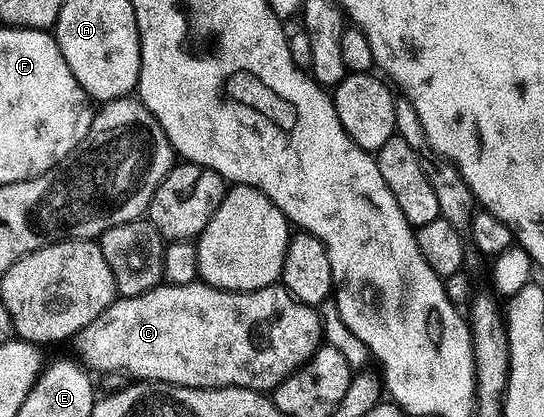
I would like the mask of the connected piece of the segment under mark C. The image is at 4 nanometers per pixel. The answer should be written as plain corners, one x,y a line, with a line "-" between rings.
195,282
192,284
168,284
161,283
157,288
148,290
144,294
139,296
124,296
115,299
114,303
102,313
101,316
95,318
94,323
89,324
86,328
82,329
76,337
76,343
78,343
78,348
82,351
82,357
80,357
81,363
85,365
87,369
93,370
95,373
101,374
104,372
111,372
112,370
124,370
125,372
131,372
139,381
142,382
157,382
159,384
179,384
185,388
250,388
253,392
260,392
263,394
269,393
275,388
280,382
284,382
284,378
288,378
295,370
301,366
301,364
306,363
309,360
310,355
315,352
316,349
323,343
323,331
322,331
322,320
319,313
315,311
311,305
300,303
295,296
289,292
287,288
279,286
277,283
269,284
267,288
261,288
255,292
226,292
223,288
214,288
212,285
205,282

